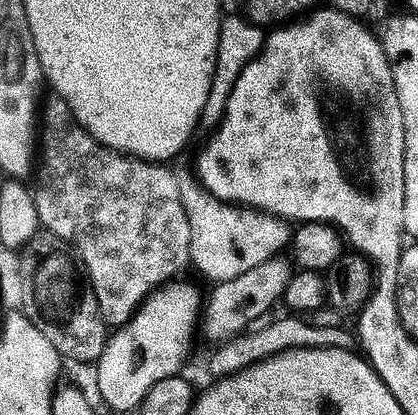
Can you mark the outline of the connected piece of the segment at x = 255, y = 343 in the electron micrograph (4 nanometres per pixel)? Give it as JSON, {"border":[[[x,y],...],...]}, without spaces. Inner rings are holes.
{"border":[[[287,315],[287,320],[274,320],[271,324],[263,323],[259,332],[247,331],[245,334],[230,340],[228,343],[213,349],[214,357],[210,360],[210,372],[214,378],[225,378],[251,368],[261,360],[272,358],[281,352],[288,352],[292,348],[345,348],[353,349],[356,344],[355,337],[350,336],[342,328],[317,328],[309,324],[309,319],[299,318],[297,315]]]}

